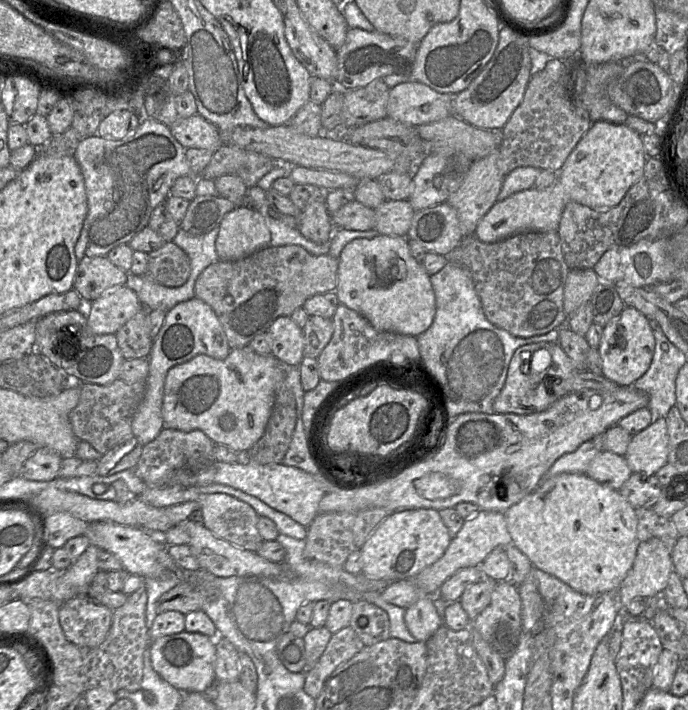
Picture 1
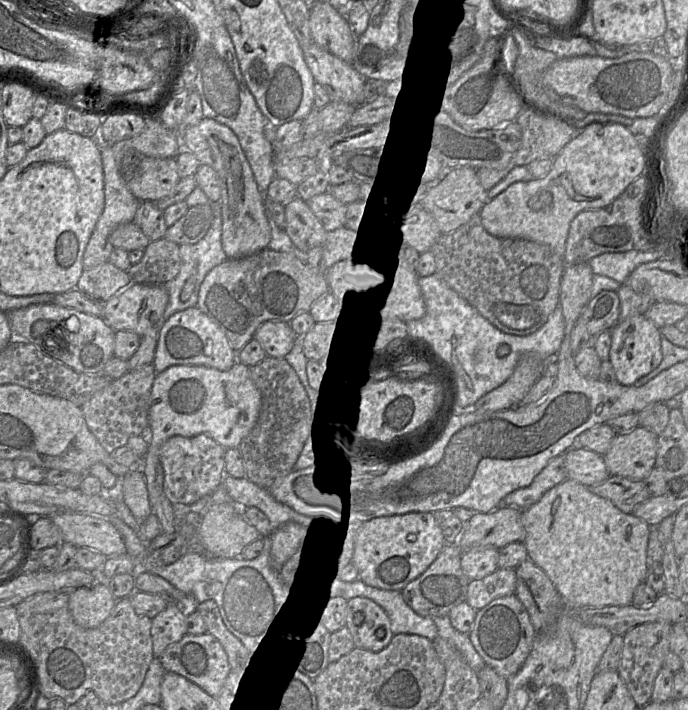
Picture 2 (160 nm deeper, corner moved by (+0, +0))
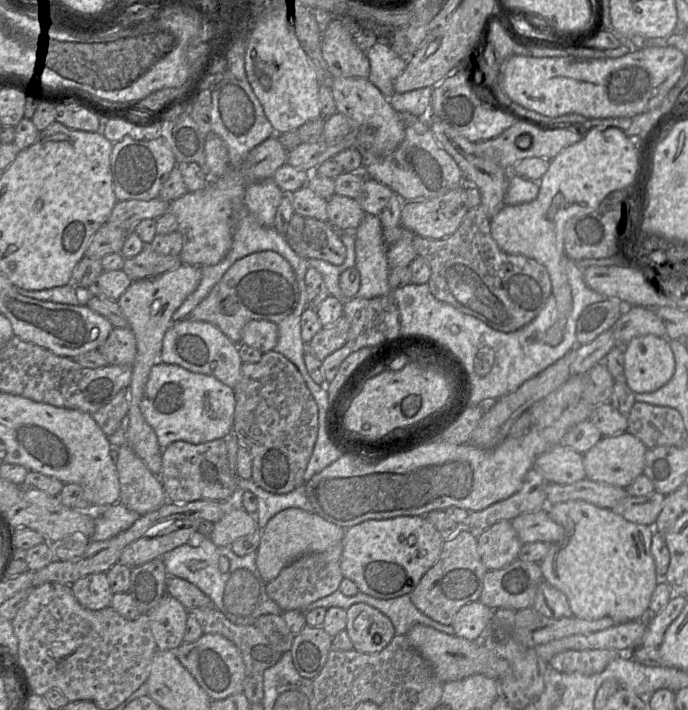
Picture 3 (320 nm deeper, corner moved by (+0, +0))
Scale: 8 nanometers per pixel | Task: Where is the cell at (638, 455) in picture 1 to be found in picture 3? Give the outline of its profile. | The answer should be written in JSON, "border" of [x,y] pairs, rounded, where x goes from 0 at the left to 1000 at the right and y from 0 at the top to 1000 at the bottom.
{"border":[[[914,608],[878,614],[847,639],[852,673],[910,687],[935,666],[939,634]]]}

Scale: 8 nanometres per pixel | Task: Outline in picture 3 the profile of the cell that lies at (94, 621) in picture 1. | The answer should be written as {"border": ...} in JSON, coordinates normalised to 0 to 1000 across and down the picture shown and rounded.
{"border":[[[154,807],[119,813],[102,824],[115,851],[129,859],[145,859],[161,852],[164,834]]]}

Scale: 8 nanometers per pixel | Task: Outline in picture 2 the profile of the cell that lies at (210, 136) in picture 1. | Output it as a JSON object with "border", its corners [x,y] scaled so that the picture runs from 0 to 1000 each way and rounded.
{"border":[[[297,165],[289,175],[276,177],[267,189],[267,208],[281,215],[291,231],[308,235],[320,254],[321,277],[317,285],[323,304],[323,349],[331,365],[349,365],[366,361],[387,349],[394,339],[394,323],[391,318],[384,276],[375,266],[368,242],[359,223],[350,208],[342,187],[330,177]]]}

